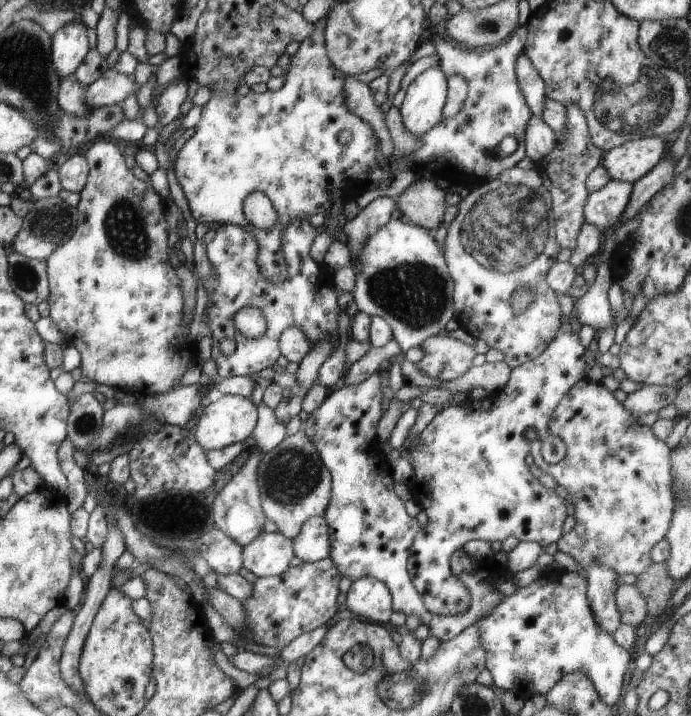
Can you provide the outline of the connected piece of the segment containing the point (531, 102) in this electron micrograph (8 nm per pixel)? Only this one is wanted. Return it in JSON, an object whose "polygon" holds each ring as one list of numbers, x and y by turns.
{"polygon":[[522,54,516,62,516,76,531,113,538,118,542,117,547,98,544,80,526,54]]}

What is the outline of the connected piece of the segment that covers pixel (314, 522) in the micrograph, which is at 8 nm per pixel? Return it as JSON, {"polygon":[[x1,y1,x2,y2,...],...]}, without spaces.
{"polygon":[[312,517,293,538,294,554,305,562,318,562,330,556,330,532,324,517]]}

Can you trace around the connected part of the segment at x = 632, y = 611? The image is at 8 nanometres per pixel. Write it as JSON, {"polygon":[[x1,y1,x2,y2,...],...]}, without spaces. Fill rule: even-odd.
{"polygon":[[622,584,616,590,616,606,620,611,622,623,632,624,635,628,644,624,648,617,647,602,634,584]]}

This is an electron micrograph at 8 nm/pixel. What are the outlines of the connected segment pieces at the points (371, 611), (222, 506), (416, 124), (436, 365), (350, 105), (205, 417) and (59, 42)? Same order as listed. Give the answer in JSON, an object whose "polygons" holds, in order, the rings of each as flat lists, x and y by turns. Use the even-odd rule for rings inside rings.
{"polygons":[[[370,574,359,575,353,580,344,606,376,624,389,622,394,611,390,589]],[[256,448,250,454,247,461,242,466,242,470,222,488,214,502,214,518,216,528,225,532,232,540,236,540,240,546,250,544,258,534,262,534,266,514,262,510,260,490,257,484,258,466,262,462,263,451]],[[440,65,428,68,412,80,399,108,406,130,419,137,442,120,447,84]],[[445,330,424,340,420,349,423,358,416,363,419,370,446,382,464,376,473,367,472,360,477,354,474,345,454,338,451,332]],[[347,76,344,80,344,100,346,100,346,106,352,114,370,123,380,141,382,154,388,161,392,160,392,152,394,152,392,136,388,126,386,126,385,115,380,108,381,105,376,104,374,92,372,92,370,86,356,80,355,77]],[[223,395,216,402,206,401,203,410,202,414,197,418,195,429,192,431,195,434,196,442,206,452,243,442,248,436,251,436,252,431,256,428,257,406,254,405,250,398,238,395]],[[83,21,70,22,54,34,51,40,52,66,61,80,75,74,88,54,88,27]]]}

